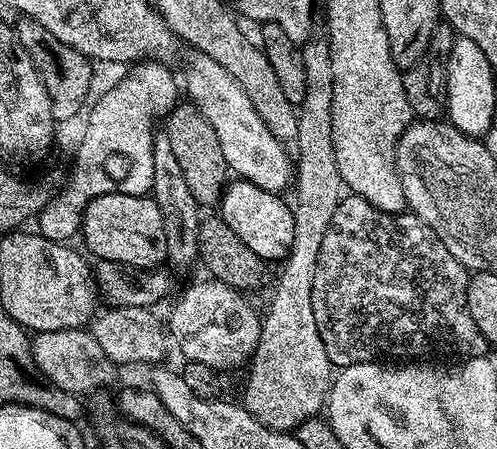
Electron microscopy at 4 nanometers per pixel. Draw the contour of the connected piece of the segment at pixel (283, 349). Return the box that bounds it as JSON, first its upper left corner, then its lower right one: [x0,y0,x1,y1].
[242,36,350,432]

